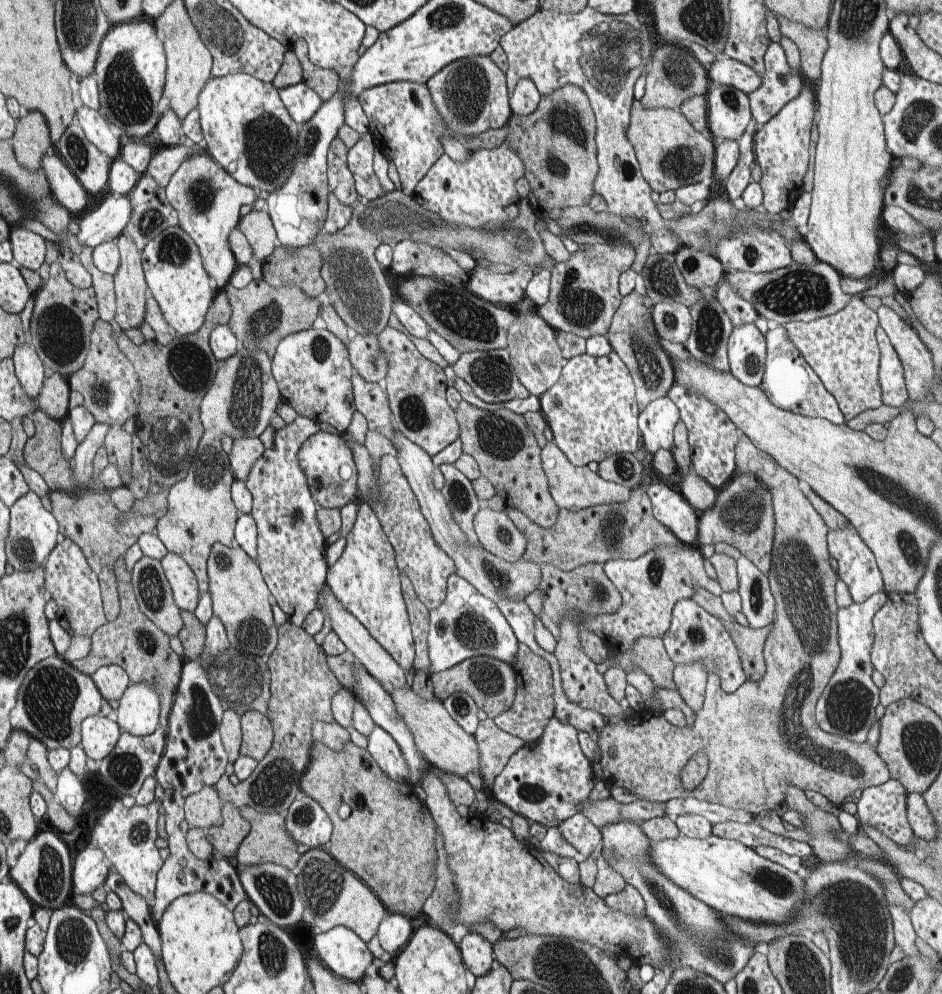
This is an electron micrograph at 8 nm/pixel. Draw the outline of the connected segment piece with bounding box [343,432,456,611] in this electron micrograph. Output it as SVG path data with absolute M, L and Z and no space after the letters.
M348 432L344 433L343 438L353 452L353 459L358 470L360 500L368 501L371 489L378 489L377 499L372 499L369 505L375 516L382 520L383 529L395 552L399 572L408 577L420 602L429 611L436 610L444 602L448 577L456 573L454 561L436 544L428 521L420 510L420 503L410 488L394 453L383 455L376 464L364 443L355 441Z

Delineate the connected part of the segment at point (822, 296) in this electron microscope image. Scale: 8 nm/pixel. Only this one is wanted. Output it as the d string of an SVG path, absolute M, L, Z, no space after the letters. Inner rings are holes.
M816 259L810 265L792 263L767 273L732 271L726 274L729 285L750 303L758 315L764 316L771 324L786 326L788 323L810 322L818 317L825 317L843 309L852 295L840 288L841 276L829 264Z

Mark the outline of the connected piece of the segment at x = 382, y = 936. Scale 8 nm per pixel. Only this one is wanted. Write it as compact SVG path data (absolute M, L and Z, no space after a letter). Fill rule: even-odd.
M388 912L377 930L382 948L393 956L402 950L402 946L405 946L412 934L410 918L400 913Z

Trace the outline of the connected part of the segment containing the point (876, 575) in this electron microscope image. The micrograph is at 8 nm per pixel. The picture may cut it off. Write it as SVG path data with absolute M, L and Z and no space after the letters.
M848 524L845 529L828 530L827 547L829 555L838 562L838 578L846 583L854 603L863 603L873 594L883 591L883 578L876 557L852 525Z

